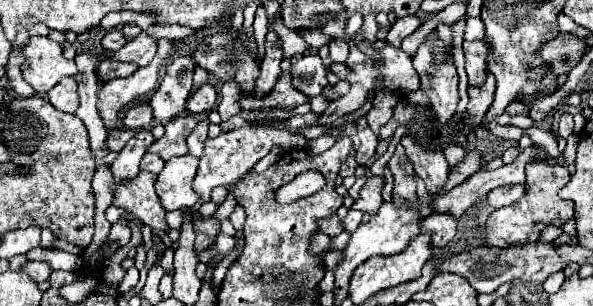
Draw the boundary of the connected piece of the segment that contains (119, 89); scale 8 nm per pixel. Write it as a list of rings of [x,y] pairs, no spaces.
[[[161,38],[157,42],[157,54],[151,60],[149,66],[135,70],[135,74],[127,76],[127,78],[113,78],[101,84],[99,92],[97,92],[97,110],[99,116],[107,128],[107,132],[111,130],[119,130],[119,122],[121,122],[121,114],[135,104],[135,100],[143,98],[145,94],[155,90],[155,84],[159,80],[159,70],[161,66],[169,60],[169,56],[177,50],[177,42],[169,40],[169,38]]]

